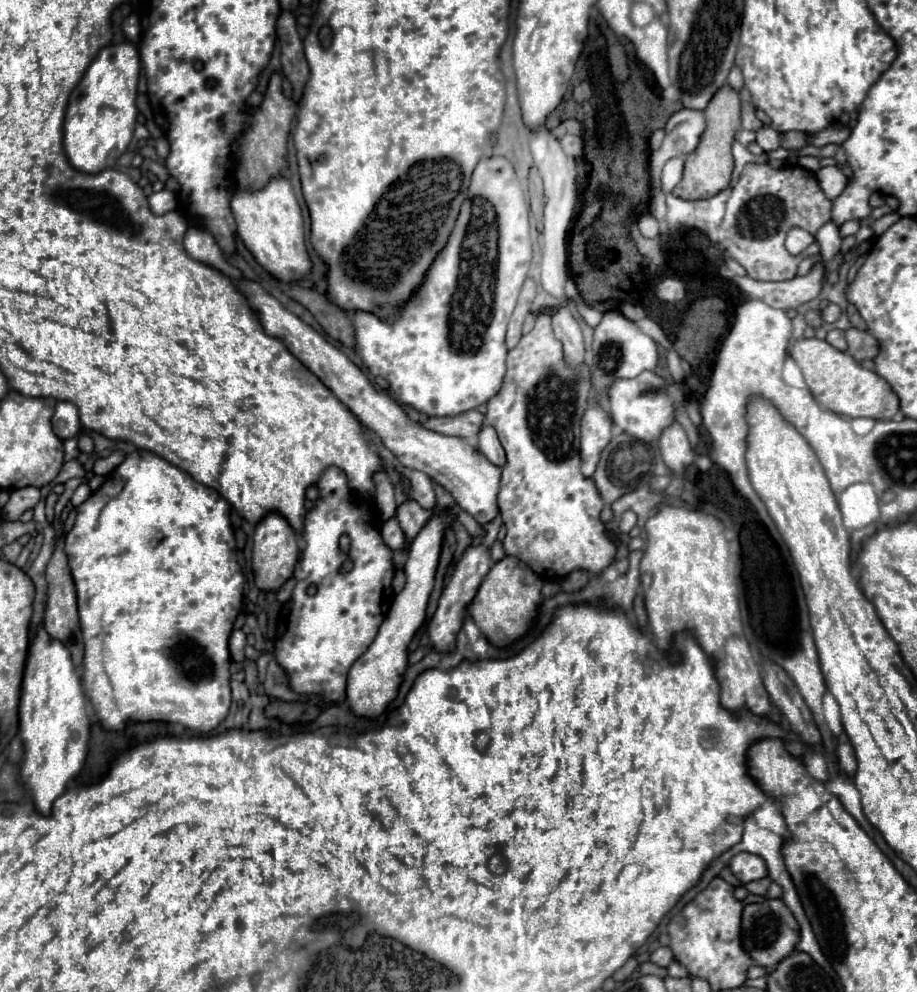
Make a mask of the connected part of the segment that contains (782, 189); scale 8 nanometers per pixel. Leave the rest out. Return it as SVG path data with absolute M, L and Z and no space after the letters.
M750 163L744 167L740 179L732 187L732 197L726 205L726 217L720 225L720 245L746 269L752 279L786 281L796 277L798 263L804 257L818 255L816 243L812 243L800 255L790 255L784 247L786 233L792 227L800 227L816 235L820 225L830 219L830 209L832 203L824 197L812 171L800 165L774 169L770 163Z

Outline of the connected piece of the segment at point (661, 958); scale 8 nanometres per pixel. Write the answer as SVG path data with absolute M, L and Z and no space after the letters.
M658 947L658 949L650 955L650 961L656 963L656 965L660 965L660 967L668 967L668 963L670 963L672 959L674 959L674 957L672 957L672 951L670 951L668 947Z

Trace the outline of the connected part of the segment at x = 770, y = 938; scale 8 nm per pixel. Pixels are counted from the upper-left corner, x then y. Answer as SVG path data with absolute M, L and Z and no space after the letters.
M766 899L762 903L750 903L744 905L742 913L742 947L748 953L748 957L766 969L772 969L778 961L788 957L788 953L794 951L798 939L800 939L800 927L796 925L796 919L792 913L788 913L788 907L780 899Z

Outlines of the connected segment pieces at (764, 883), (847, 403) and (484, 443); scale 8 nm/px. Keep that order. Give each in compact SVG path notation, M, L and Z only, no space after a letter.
M769 877L761 879L759 881L753 881L746 885L746 888L749 893L753 893L755 895L765 896L768 890L768 887L771 883Z
M798 339L792 345L790 357L798 363L804 373L806 385L814 399L826 409L844 417L870 417L870 419L892 419L898 413L898 397L892 387L878 377L874 371L864 369L852 355L834 349L822 339Z
M484 425L482 431L480 431L480 435L478 435L478 451L480 451L490 463L494 463L496 467L504 467L504 463L506 463L506 453L504 453L502 443L498 441L496 431L494 431L490 425Z

